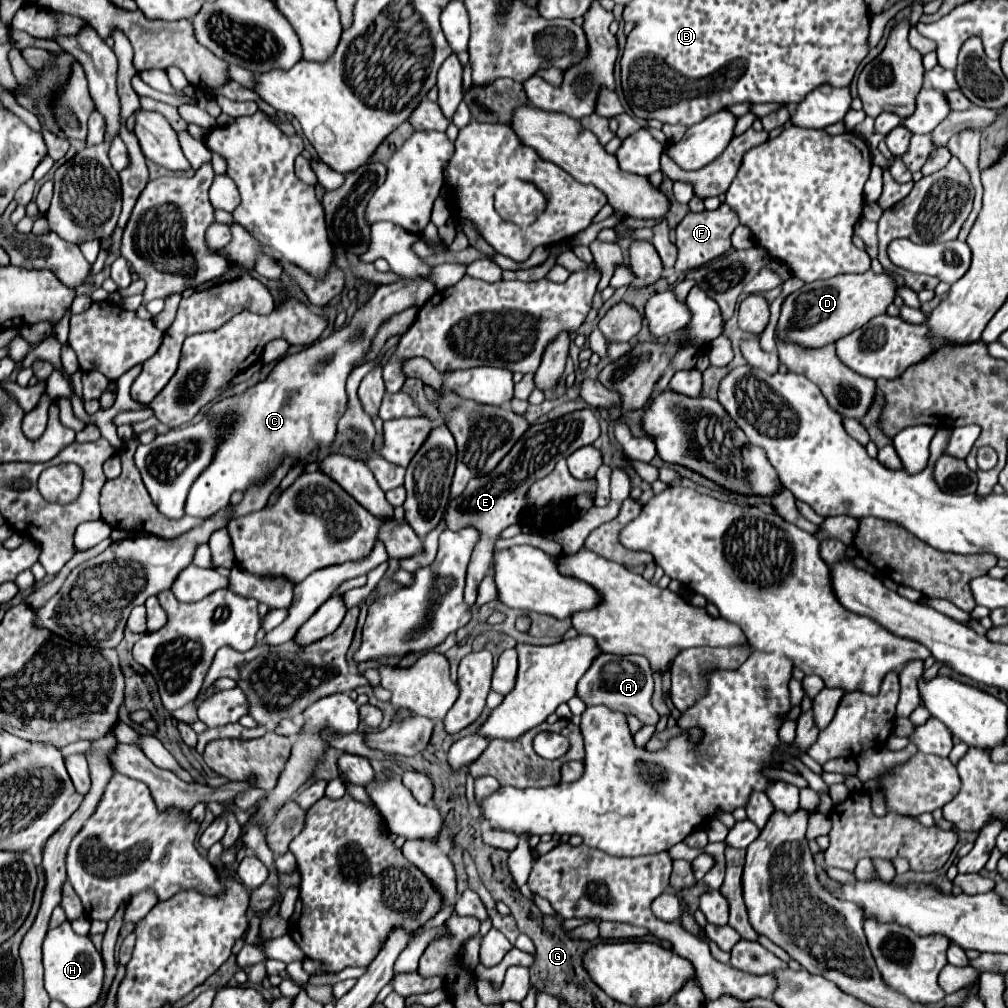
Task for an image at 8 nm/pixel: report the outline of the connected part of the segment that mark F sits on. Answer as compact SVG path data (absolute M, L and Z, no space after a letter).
M722 203L714 211L702 211L702 213L688 213L676 227L676 249L678 257L674 263L676 273L684 273L690 269L696 269L720 255L724 255L728 249L732 248L731 235L734 229L740 224L735 211Z

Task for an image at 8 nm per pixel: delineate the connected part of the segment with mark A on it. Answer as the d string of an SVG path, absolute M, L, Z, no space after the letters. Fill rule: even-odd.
M602 653L596 657L592 667L586 671L586 675L578 683L578 697L590 707L590 705L604 705L612 711L620 713L632 713L636 715L644 725L658 723L658 713L652 707L652 695L654 695L654 679L648 659L640 655L610 655Z

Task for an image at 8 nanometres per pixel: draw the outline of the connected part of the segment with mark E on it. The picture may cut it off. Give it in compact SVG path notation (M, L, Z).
M582 409L582 411L572 411L566 413L558 419L546 421L546 423L534 423L528 427L528 431L514 443L512 451L498 463L496 471L470 479L466 489L462 491L460 497L452 499L444 521L448 529L464 529L464 527L474 527L480 533L480 539L474 547L470 565L468 565L468 575L466 575L466 591L464 599L468 605L474 605L476 601L476 591L484 575L488 573L488 567L492 565L492 553L494 553L494 543L498 541L500 533L518 523L520 515L524 513L524 499L528 495L528 487L542 479L544 475L550 475L554 471L554 465L558 459L572 455L576 449L592 445L600 435L600 415L598 411L594 413L592 409Z

